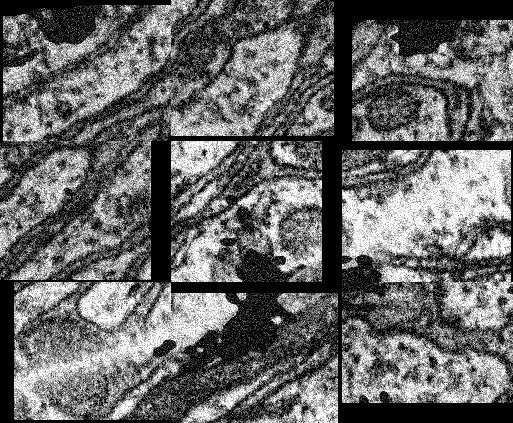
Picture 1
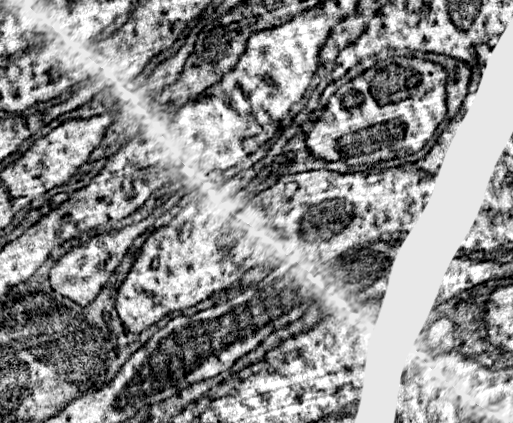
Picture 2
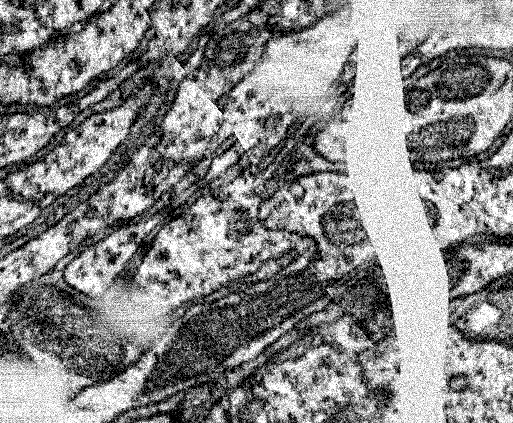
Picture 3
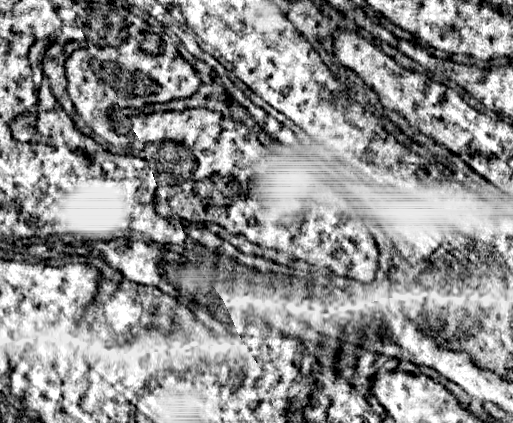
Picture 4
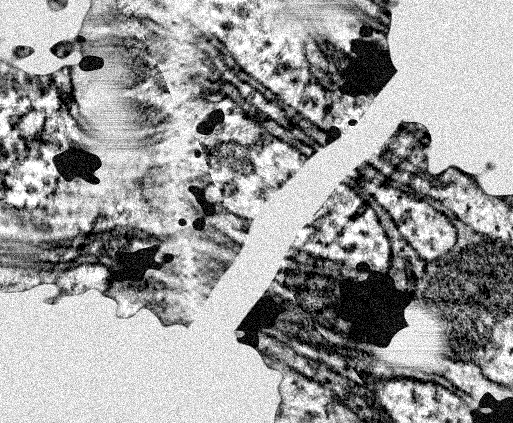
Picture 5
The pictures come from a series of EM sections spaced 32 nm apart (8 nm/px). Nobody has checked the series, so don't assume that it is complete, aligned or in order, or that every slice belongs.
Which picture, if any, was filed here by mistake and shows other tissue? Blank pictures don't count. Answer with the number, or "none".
none

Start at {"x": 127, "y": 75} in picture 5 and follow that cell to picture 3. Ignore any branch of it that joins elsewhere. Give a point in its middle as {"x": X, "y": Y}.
{"x": 465, "y": 105}

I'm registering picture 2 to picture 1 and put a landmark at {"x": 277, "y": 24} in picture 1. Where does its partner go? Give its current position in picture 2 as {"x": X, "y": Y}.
{"x": 292, "y": 20}

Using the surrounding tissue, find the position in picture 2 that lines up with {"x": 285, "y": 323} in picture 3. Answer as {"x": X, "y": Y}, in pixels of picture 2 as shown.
{"x": 260, "y": 334}

